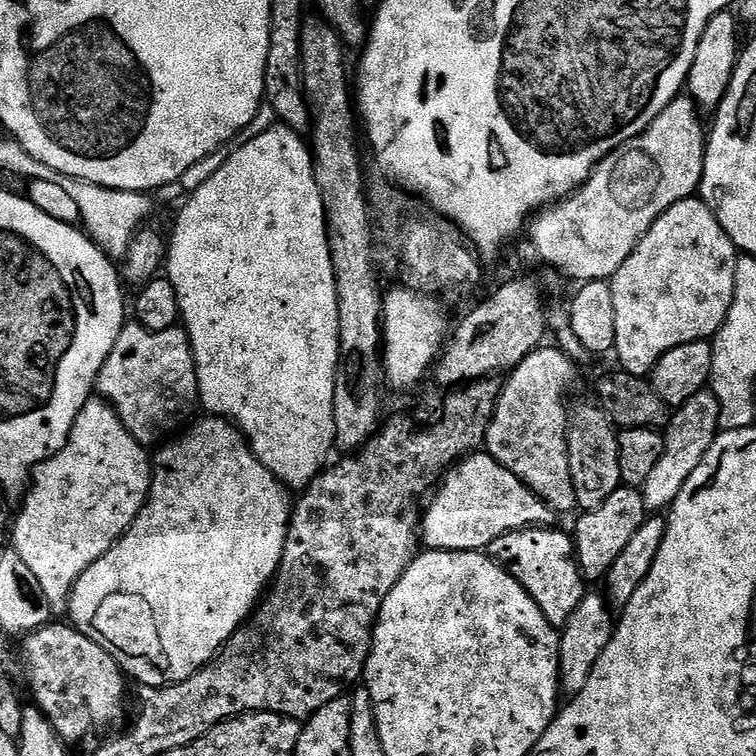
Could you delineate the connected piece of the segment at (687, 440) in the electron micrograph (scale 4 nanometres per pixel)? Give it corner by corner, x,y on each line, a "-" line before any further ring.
711,390
694,394
690,402
671,413
666,431
663,433
664,453
662,458
658,458
658,463
654,466
650,478
646,478
642,489
649,513
656,514
672,507
682,486
686,486
686,478
690,478
690,474
694,474
698,467
698,462
706,458
706,450
710,450
714,438
720,431
720,407
718,398

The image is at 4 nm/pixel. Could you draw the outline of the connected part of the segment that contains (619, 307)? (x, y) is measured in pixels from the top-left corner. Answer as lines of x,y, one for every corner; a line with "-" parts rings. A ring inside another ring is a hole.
689,198
670,206
670,210
663,212
654,222
654,226
650,226
647,234
640,239
638,246
630,254
630,258
626,258
626,262
622,262
622,266
613,274
610,281
614,294
614,334
616,335
614,356
620,359
619,367
623,371
629,372
631,376
647,377
662,358
662,354
674,350
674,346
682,346
686,342
698,342
699,340
711,341
715,337
716,331
726,322
726,314
734,302
737,259
738,250
734,246
734,242
728,237
726,230
722,230
718,218
714,218
710,206
706,206
703,200

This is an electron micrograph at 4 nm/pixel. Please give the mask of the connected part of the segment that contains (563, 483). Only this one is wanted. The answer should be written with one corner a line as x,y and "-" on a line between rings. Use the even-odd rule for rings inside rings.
541,346
535,352
530,353
517,368
513,368
511,372
507,373
506,379
503,381
500,389
498,406
496,407
494,418
490,422
490,430
488,431
488,439
486,441
488,455
494,457
503,468
510,470
510,474
517,476
537,498
544,501
552,509
553,513
556,514
560,514
560,512
575,513
577,511
574,482
570,478
570,458
568,457
568,422
570,419
570,408
569,405
564,405
564,395
567,394
568,387
575,382
576,372
578,372
577,365
573,364
572,359
565,352
560,351
555,346

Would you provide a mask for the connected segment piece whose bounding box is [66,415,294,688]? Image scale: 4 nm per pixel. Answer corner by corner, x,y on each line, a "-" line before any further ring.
209,415
204,419
208,420
197,419
183,435
165,443
157,451
161,452
154,456
152,488
148,491
148,501
144,504
144,509
136,515
136,521
124,531
120,541
110,550
106,550
106,554
102,554
102,558
98,558
94,566
90,566
80,575
66,605
66,616
72,627
86,634
86,638
98,642
98,646
102,646
106,654
110,654
120,663
120,669
125,674
131,679
133,676
134,679
141,680
141,685
149,688
167,688
169,684
182,682
216,659
216,653
237,632
240,625
251,617
271,585
280,565
288,523
292,517
294,500
293,497
288,497
289,489
281,484
280,479
269,468
262,466
262,462
252,453
252,447
245,440
244,433
227,418

